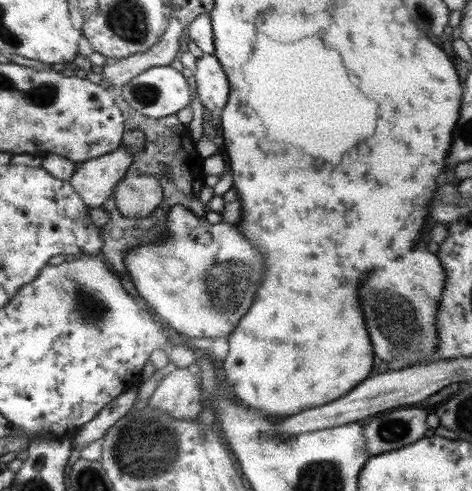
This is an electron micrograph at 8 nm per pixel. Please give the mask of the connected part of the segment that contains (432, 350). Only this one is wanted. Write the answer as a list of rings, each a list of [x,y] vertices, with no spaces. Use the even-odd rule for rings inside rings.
[[[417,248],[403,251],[397,260],[391,260],[369,272],[359,290],[365,326],[371,336],[375,358],[393,362],[395,366],[387,366],[391,370],[429,362],[437,352],[436,316],[446,287],[446,274],[435,255]]]

